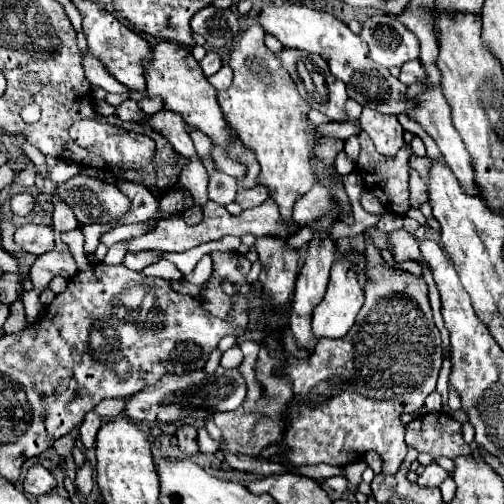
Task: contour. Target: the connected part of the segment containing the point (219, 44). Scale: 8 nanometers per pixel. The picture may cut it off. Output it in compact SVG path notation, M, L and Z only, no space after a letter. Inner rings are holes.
M206 6L198 10L192 18L192 30L206 38L206 42L214 50L222 50L224 46L232 44L232 40L238 36L238 14L234 10L220 10L214 6Z

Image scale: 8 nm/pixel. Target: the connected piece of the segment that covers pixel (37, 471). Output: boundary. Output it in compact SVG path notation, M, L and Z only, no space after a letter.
M36 464L36 466L32 466L32 468L28 470L28 476L26 476L26 480L24 480L22 486L24 486L24 492L26 492L26 494L38 496L38 494L50 492L50 490L56 486L56 482L54 482L52 474L50 474L44 466Z

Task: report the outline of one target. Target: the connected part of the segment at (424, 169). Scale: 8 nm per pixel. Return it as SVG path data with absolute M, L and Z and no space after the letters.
M412 154L412 158L410 158L410 166L420 174L420 178L426 178L426 174L428 174L428 164L430 164L428 158L418 158L416 154Z

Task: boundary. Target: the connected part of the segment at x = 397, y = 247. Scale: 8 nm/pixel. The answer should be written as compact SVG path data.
M394 230L390 232L390 248L394 254L396 262L404 262L404 260L422 260L422 256L418 254L418 240L410 234L406 234L406 230Z

